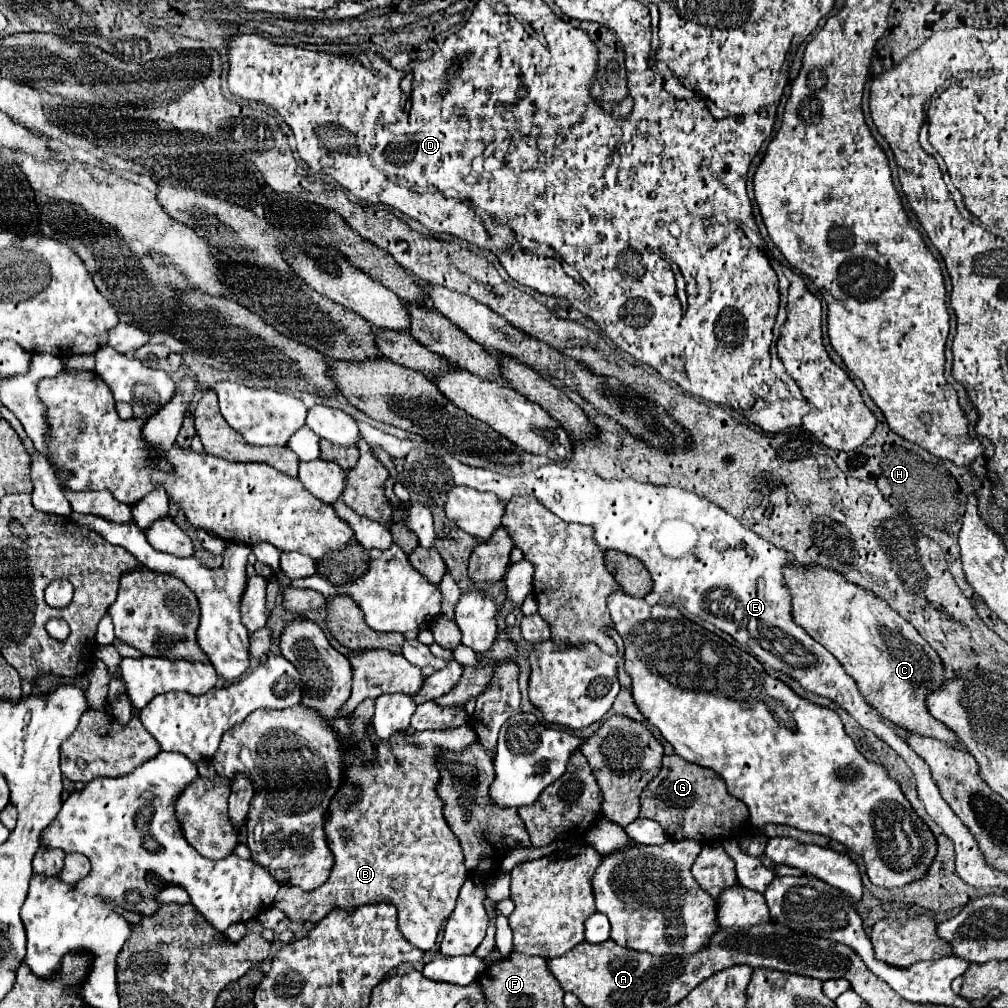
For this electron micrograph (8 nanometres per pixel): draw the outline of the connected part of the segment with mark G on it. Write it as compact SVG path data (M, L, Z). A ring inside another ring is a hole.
M677 754L663 756L663 768L641 792L639 816L659 822L673 840L697 840L701 844L723 844L725 840L753 834L755 830L747 806L729 796L725 782L717 772L691 764Z

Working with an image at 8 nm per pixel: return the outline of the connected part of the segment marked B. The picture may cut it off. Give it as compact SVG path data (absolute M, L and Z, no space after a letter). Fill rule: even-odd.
M463 724L453 730L425 730L413 732L409 736L395 734L389 742L385 742L385 746L389 748L379 748L381 744L377 744L379 756L373 766L365 766L359 756L351 752L351 756L347 756L347 780L343 780L343 788L339 788L339 792L333 796L325 824L331 852L335 856L335 866L329 880L319 888L319 892L305 892L293 886L281 886L271 906L289 916L291 922L317 924L335 908L353 912L355 908L365 904L387 902L397 908L399 932L417 948L429 950L435 944L443 922L455 908L459 888L469 878L463 862L463 848L447 826L441 812L443 802L435 794L435 786L439 780L435 768L435 748L441 746L461 752L475 740L475 732L469 728L469 724Z

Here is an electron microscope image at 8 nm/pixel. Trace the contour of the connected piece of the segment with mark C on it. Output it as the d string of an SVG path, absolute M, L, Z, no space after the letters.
M787 566L785 572L785 584L791 592L791 604L793 604L793 620L807 630L807 634L817 640L821 646L825 646L845 668L845 672L857 680L859 692L863 698L889 722L895 726L925 736L935 738L945 744L951 744L955 748L959 744L959 738L955 732L951 732L945 724L935 720L927 708L927 698L945 684L945 666L939 658L939 654L921 638L921 634L903 618L897 616L895 610L891 610L881 598L877 598L873 592L857 588L855 584L843 580L843 576L837 576L833 570L825 568L797 568Z

